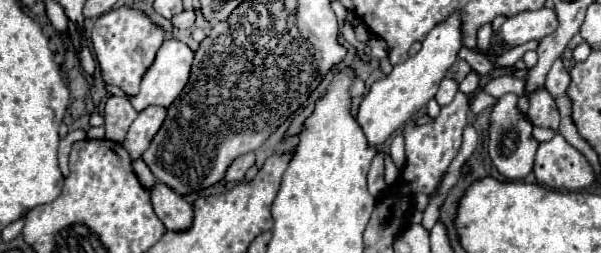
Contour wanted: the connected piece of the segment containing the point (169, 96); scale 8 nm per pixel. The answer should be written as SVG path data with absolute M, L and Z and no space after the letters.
M165 40L157 52L153 66L147 70L141 82L141 92L129 98L135 110L143 110L147 104L171 106L183 92L191 74L193 50L179 40Z

